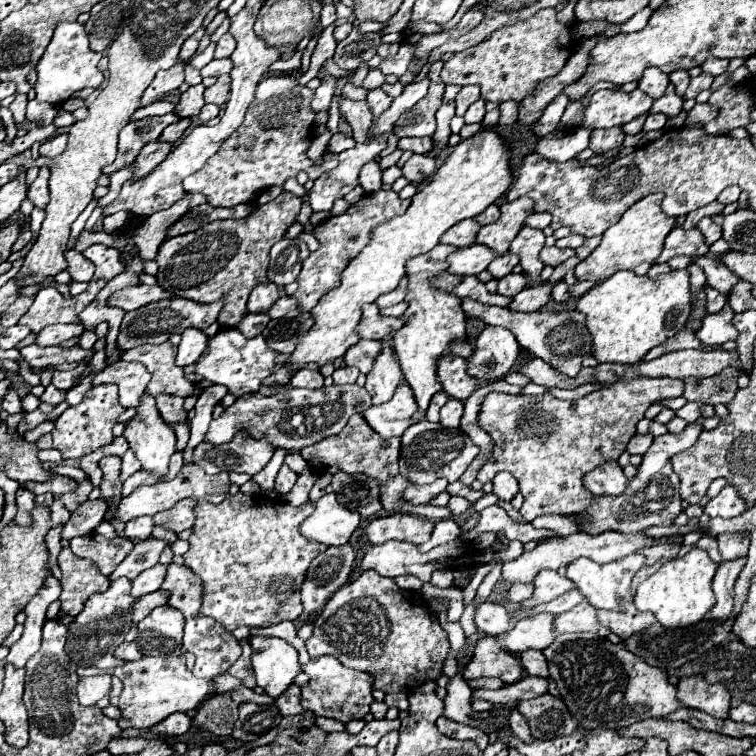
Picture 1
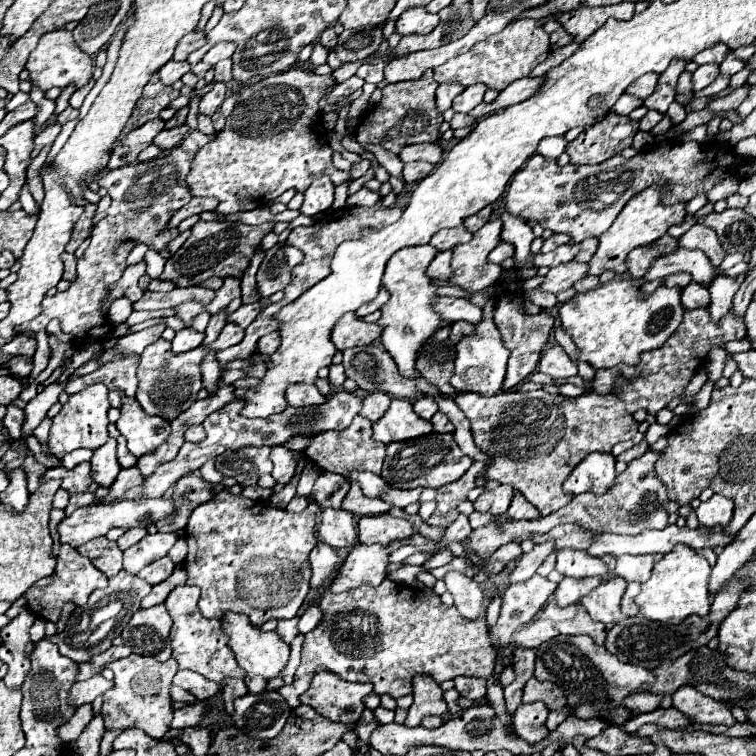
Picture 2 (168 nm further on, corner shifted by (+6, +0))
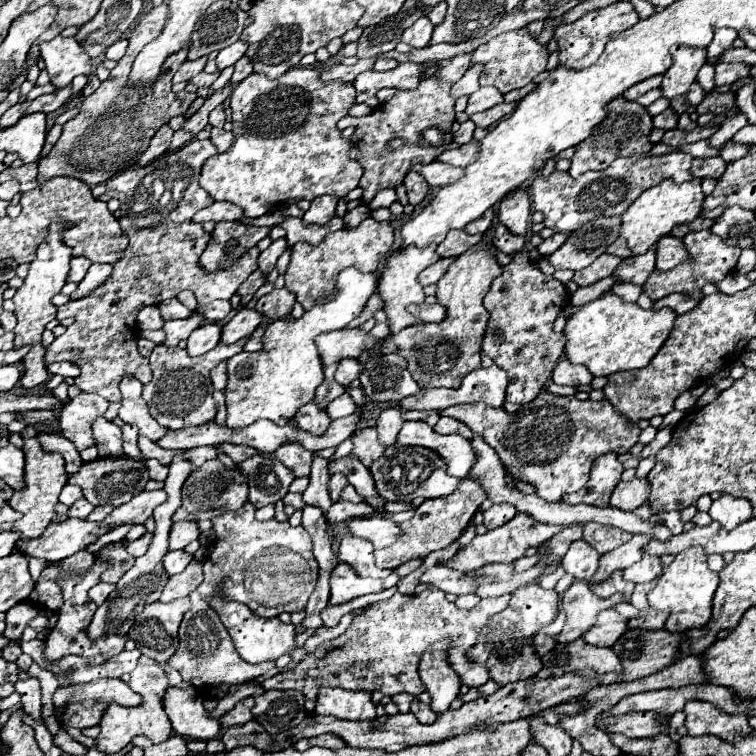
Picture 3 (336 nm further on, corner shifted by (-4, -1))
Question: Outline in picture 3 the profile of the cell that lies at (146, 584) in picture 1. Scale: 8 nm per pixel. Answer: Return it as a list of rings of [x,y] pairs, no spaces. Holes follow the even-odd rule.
[[[169,551],[165,557],[163,557],[163,567],[167,571],[167,575],[177,575],[181,573],[189,563],[191,563],[193,555],[185,553],[185,551]]]

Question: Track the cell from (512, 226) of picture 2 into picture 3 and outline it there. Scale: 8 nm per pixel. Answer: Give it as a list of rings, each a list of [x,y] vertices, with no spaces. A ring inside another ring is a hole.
[[[523,189],[507,195],[499,205],[499,221],[513,233],[527,237],[531,225],[531,203]]]

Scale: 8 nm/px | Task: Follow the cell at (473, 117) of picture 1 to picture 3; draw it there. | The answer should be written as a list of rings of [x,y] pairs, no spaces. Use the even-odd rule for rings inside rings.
[[[467,119],[465,123],[461,123],[461,127],[459,127],[459,131],[455,133],[453,141],[455,141],[457,145],[469,143],[469,141],[471,141],[471,135],[473,135],[473,131],[475,131],[475,123],[473,123],[471,119]]]

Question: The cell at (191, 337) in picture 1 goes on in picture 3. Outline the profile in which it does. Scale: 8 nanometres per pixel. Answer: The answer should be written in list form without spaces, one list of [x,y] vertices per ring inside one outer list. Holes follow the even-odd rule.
[[[219,325],[197,327],[187,339],[187,353],[203,355],[209,349],[213,349],[219,343],[219,339],[221,339],[221,327]]]

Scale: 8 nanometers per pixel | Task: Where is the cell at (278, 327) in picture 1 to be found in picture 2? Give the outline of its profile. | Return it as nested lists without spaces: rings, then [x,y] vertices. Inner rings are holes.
[[[271,332],[271,334],[265,334],[263,338],[259,338],[257,342],[257,352],[259,354],[271,354],[273,348],[279,346],[279,334],[277,332]]]

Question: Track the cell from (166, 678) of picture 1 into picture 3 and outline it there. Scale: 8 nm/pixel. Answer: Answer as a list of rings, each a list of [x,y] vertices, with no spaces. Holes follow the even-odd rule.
[[[141,655],[137,667],[131,671],[129,687],[135,693],[139,693],[143,701],[137,707],[123,707],[123,705],[117,705],[117,703],[111,703],[107,707],[107,711],[103,713],[103,719],[101,719],[101,733],[97,737],[97,747],[103,753],[121,751],[135,735],[147,735],[153,743],[163,743],[173,735],[169,717],[167,717],[165,709],[163,709],[163,695],[165,695],[165,691],[169,687],[169,679],[167,679],[165,669],[157,661]]]

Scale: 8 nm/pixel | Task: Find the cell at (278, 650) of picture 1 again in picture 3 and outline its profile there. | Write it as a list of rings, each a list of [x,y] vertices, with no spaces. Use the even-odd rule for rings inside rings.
[[[211,599],[211,607],[217,611],[217,615],[221,617],[223,625],[227,627],[237,653],[241,655],[241,659],[249,661],[249,663],[263,663],[263,661],[277,661],[281,655],[289,653],[295,647],[295,625],[285,625],[279,619],[261,619],[257,615],[253,615],[247,605],[243,603],[235,603],[235,601],[223,601],[223,599]]]

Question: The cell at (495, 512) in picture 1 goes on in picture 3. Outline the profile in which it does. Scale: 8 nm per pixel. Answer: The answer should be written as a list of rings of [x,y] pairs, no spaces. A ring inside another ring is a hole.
[[[585,523],[583,525],[583,539],[595,547],[599,553],[607,553],[625,541],[629,541],[633,533],[627,533],[619,527],[609,527],[609,525],[597,525],[597,523]]]

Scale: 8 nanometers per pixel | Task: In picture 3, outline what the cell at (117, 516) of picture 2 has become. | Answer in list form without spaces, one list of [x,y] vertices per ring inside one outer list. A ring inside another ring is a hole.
[[[67,517],[65,521],[59,521],[59,523],[53,521],[41,537],[29,539],[29,541],[19,541],[17,547],[25,555],[31,555],[31,557],[59,561],[63,557],[69,557],[71,553],[87,549],[91,543],[95,543],[107,531],[109,529],[101,527],[99,521]]]

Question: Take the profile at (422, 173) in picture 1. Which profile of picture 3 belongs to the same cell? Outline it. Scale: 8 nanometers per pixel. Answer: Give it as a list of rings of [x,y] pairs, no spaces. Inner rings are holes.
[[[439,161],[427,163],[421,169],[421,177],[431,185],[431,187],[443,187],[449,185],[451,181],[457,181],[463,175],[461,167],[453,167],[453,165],[445,165]]]

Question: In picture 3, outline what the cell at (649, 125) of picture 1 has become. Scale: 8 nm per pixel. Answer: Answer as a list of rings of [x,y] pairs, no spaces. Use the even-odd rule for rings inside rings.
[[[669,107],[669,109],[665,109],[663,113],[659,113],[659,115],[655,115],[653,117],[653,125],[657,127],[657,129],[673,129],[673,127],[677,127],[677,115],[673,113],[673,109]]]

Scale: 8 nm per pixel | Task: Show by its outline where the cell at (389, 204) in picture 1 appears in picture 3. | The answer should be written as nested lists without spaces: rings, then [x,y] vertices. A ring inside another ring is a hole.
[[[367,217],[353,229],[339,229],[333,233],[327,233],[327,237],[319,245],[309,245],[305,241],[293,245],[291,251],[291,263],[285,273],[285,287],[297,293],[297,301],[311,309],[315,301],[331,289],[335,289],[335,281],[339,271],[343,271],[347,265],[359,265],[363,271],[375,271],[381,269],[383,261],[387,259],[387,253],[393,251],[395,243],[395,229],[391,221],[375,221],[373,217]]]

